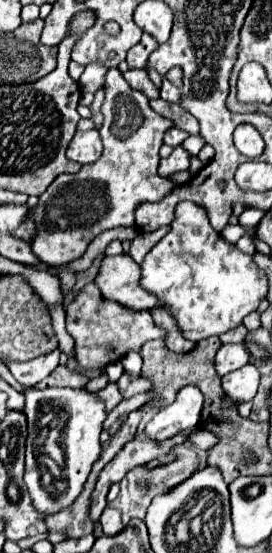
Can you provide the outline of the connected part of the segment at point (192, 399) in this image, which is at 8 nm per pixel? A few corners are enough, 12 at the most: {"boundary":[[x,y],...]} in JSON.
{"boundary":[[180,389],[146,425],[148,439],[170,439],[198,425],[204,395]]}

